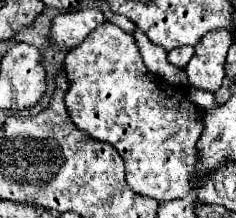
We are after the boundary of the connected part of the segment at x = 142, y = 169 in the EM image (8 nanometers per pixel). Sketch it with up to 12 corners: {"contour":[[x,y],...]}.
{"contour":[[112,23],[66,55],[72,123],[130,189],[190,189],[202,109]]}

